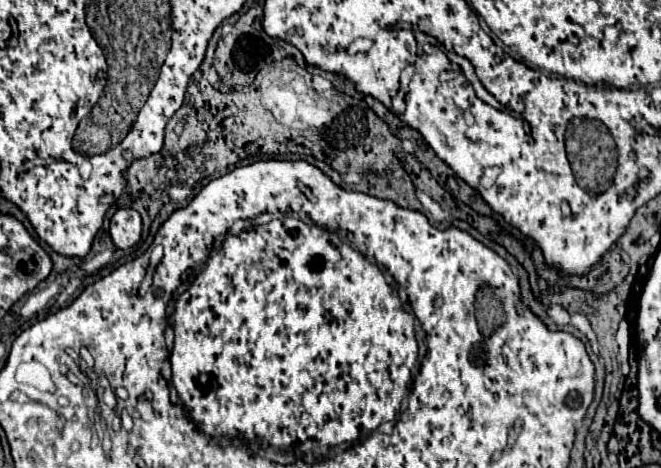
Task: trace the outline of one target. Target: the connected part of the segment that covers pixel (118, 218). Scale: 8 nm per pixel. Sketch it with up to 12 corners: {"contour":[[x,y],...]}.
{"contour":[[119,208],[111,218],[111,238],[121,250],[141,238],[141,216]]}

